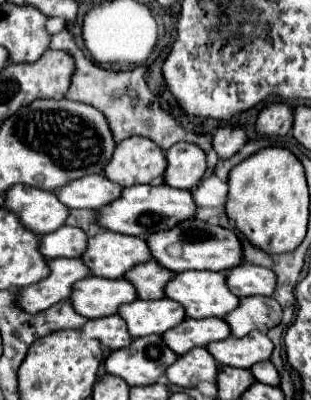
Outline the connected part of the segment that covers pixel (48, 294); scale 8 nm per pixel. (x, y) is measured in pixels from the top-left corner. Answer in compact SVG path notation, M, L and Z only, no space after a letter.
M52 259L48 261L48 267L50 275L46 279L20 289L16 295L16 303L26 313L34 315L68 299L72 285L88 275L88 267L82 259Z

